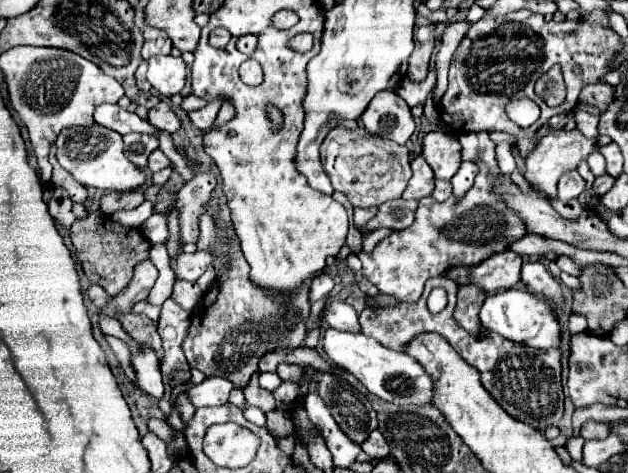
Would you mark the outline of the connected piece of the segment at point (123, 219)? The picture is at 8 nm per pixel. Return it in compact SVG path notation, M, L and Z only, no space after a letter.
M144 200L138 208L132 208L132 210L116 210L110 214L112 222L118 222L122 226L128 226L128 228L138 228L144 220L148 220L152 214L152 202Z

